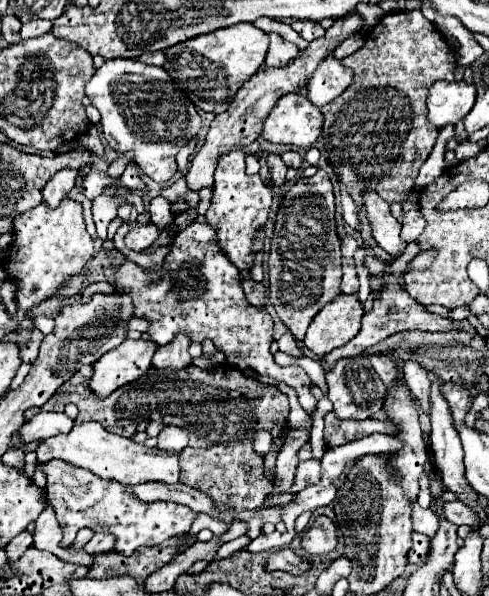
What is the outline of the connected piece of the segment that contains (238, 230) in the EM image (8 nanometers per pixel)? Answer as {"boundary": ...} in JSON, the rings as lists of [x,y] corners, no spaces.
{"boundary":[[[235,150],[219,158],[219,164],[215,170],[215,184],[213,184],[213,200],[205,218],[211,226],[215,226],[219,246],[239,270],[249,270],[253,266],[253,260],[255,260],[255,254],[251,250],[253,234],[267,222],[271,204],[273,204],[271,188],[263,184],[259,174],[249,176],[245,172],[243,150]]]}

